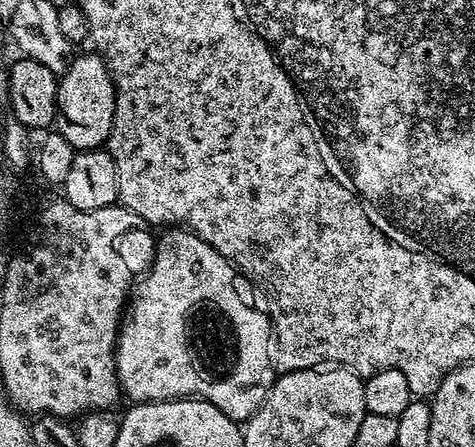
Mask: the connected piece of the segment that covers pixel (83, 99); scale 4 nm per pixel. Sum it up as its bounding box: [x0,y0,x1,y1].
[54,53,115,152]

